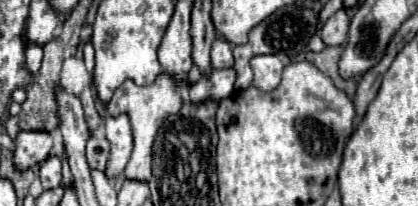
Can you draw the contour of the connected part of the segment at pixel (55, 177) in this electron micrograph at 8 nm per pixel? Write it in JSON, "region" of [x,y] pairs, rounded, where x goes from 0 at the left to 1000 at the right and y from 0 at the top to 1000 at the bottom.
{"region":[[[120,757],[100,806],[96,806],[96,883],[105,922],[139,913],[148,893],[148,796],[139,757]]]}

